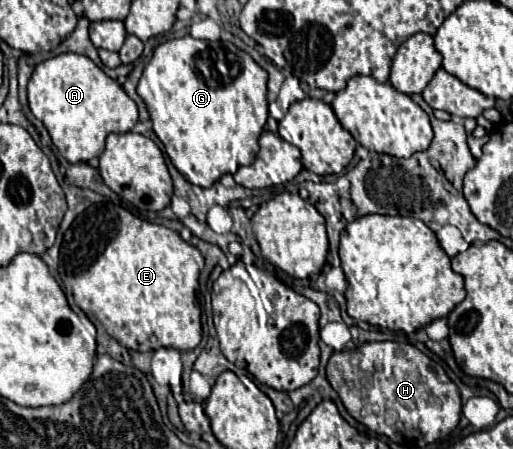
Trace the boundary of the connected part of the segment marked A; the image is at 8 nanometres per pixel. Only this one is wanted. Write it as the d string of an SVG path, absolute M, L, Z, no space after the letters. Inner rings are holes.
M59 54L55 58L49 58L41 62L29 80L29 108L37 120L45 124L45 128L51 134L53 144L57 146L59 154L71 162L87 162L91 158L97 158L105 150L105 138L111 132L129 132L137 122L137 106L135 102L125 94L125 90L111 80L97 64L93 64L89 58L81 54Z

